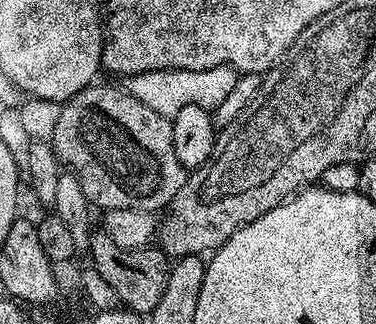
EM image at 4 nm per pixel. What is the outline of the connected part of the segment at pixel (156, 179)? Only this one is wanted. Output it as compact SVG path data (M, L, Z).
M91 84L85 90L65 103L60 112L60 120L57 121L56 130L52 139L52 147L57 155L59 163L70 164L69 169L78 178L83 186L84 194L87 200L95 207L102 206L103 211L115 210L116 208L132 208L133 210L157 211L157 206L162 208L169 207L174 197L180 192L180 188L186 184L188 171L186 167L180 164L180 160L176 156L176 148L174 147L174 124L169 118L165 118L160 112L156 112L144 104L137 98L135 94L127 92L125 89L117 90L114 86L98 86L99 84Z

